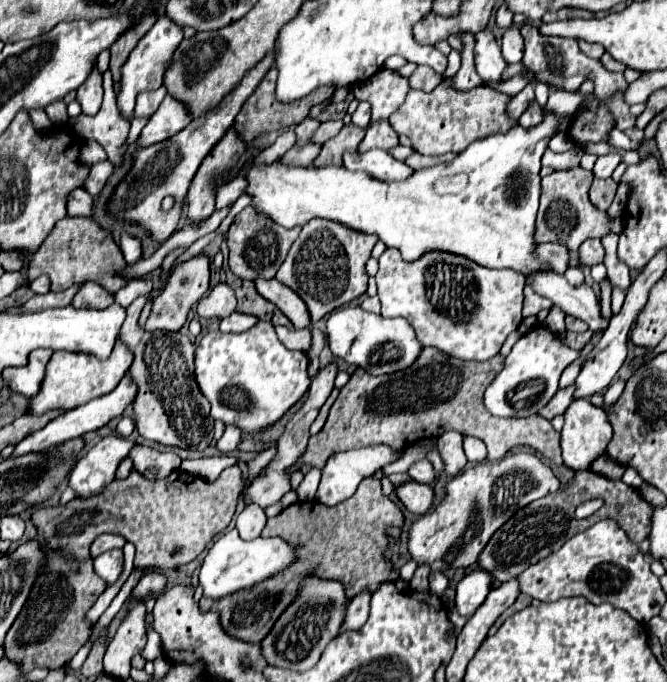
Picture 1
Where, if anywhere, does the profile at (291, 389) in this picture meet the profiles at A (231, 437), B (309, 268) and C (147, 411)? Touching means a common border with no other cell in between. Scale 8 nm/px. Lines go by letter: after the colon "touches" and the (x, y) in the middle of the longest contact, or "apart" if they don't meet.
A: touches (235, 426)
B: apart
C: touches (199, 388)

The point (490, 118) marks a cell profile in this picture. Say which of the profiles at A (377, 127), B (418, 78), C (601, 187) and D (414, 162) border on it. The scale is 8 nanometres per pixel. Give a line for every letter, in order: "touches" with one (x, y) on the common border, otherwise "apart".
A: touches (392, 127)
B: touches (426, 91)
C: apart
D: touches (432, 155)

